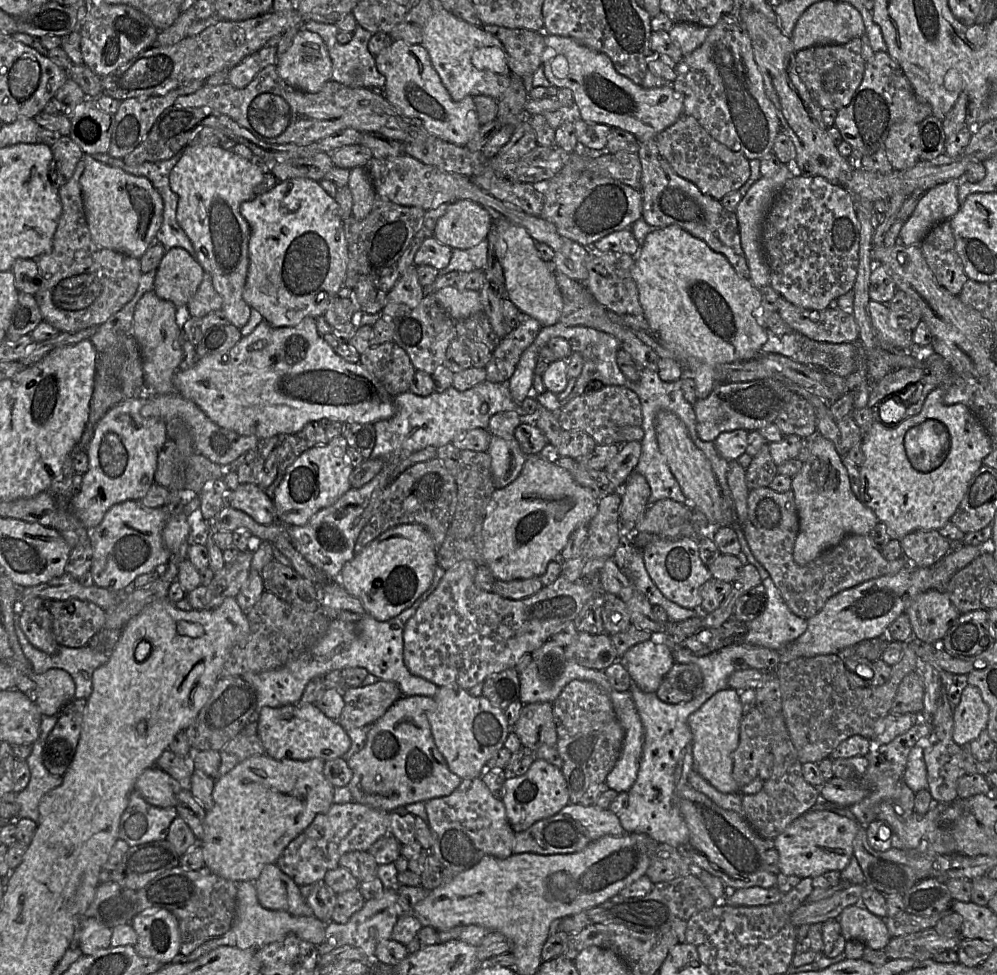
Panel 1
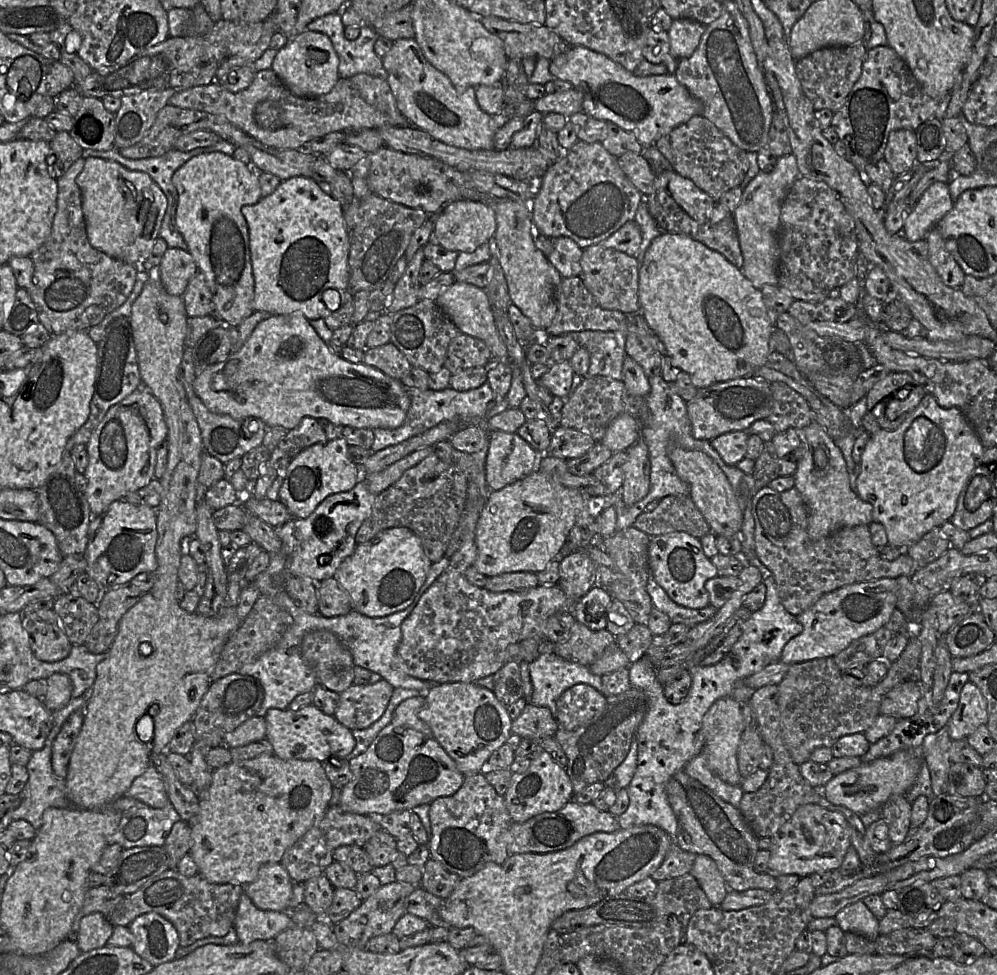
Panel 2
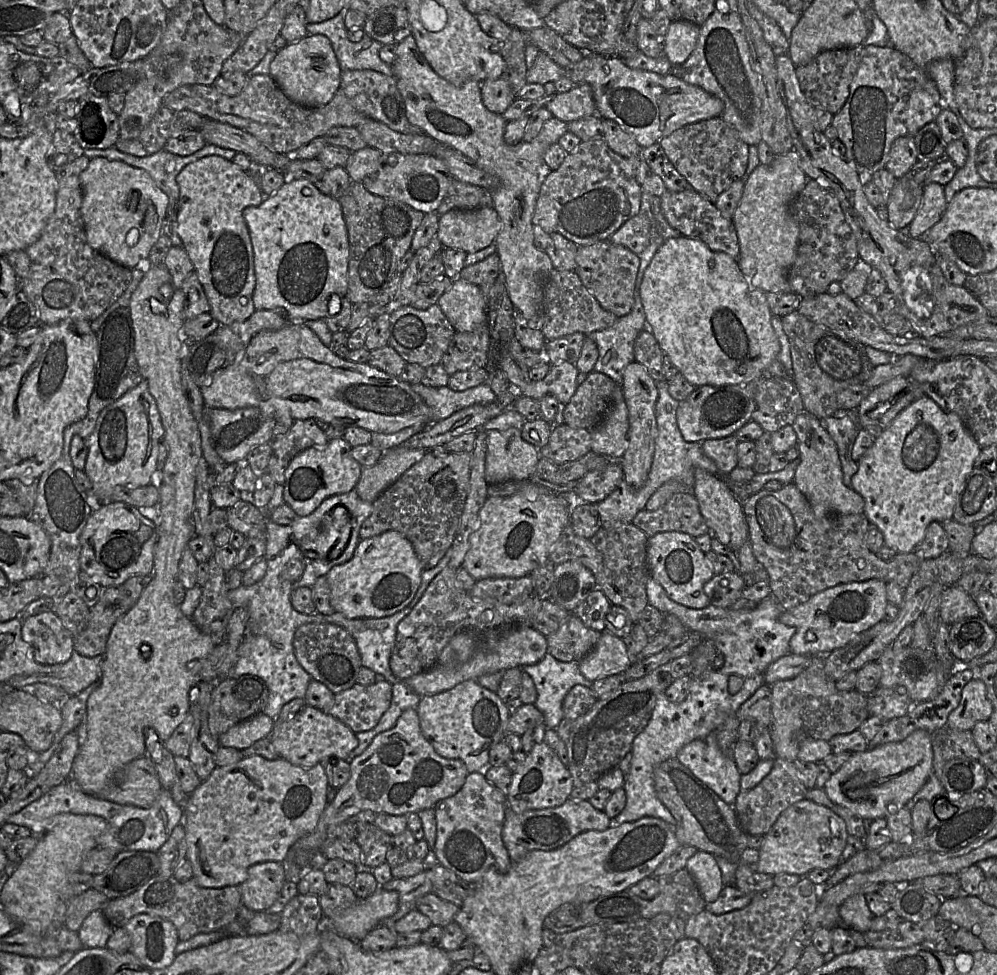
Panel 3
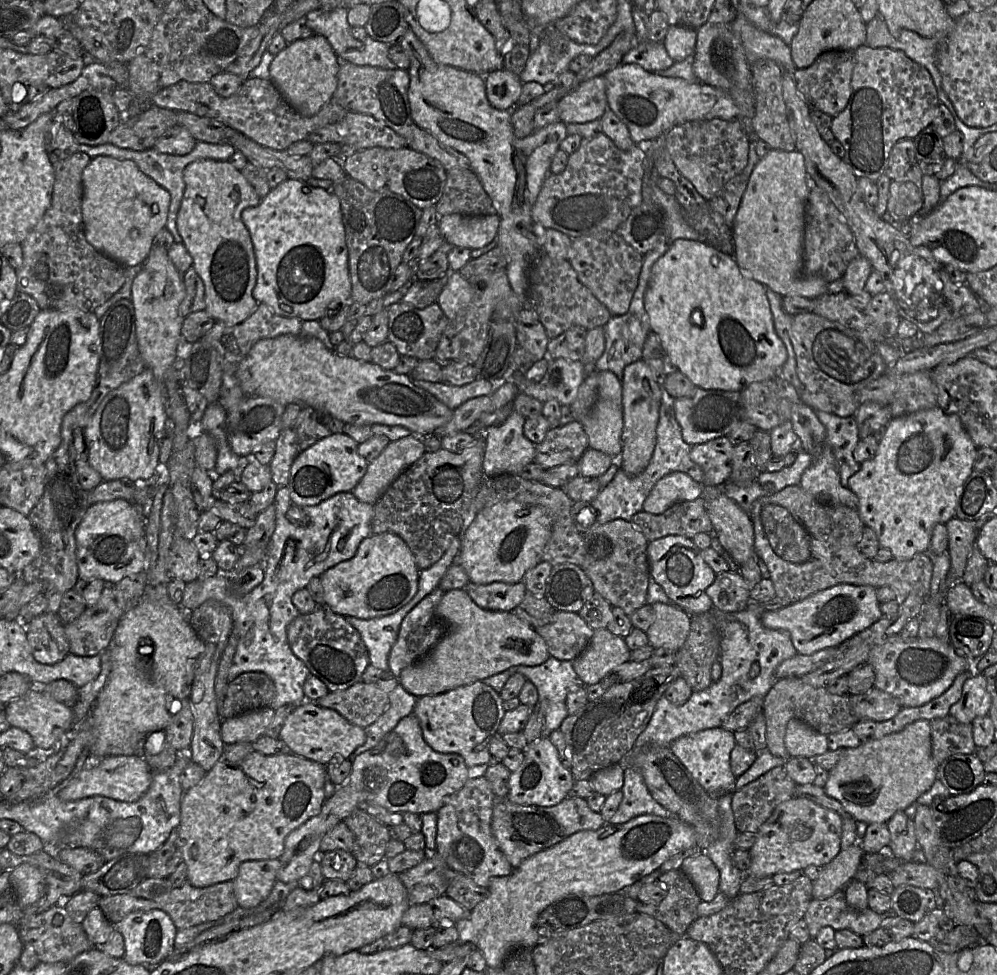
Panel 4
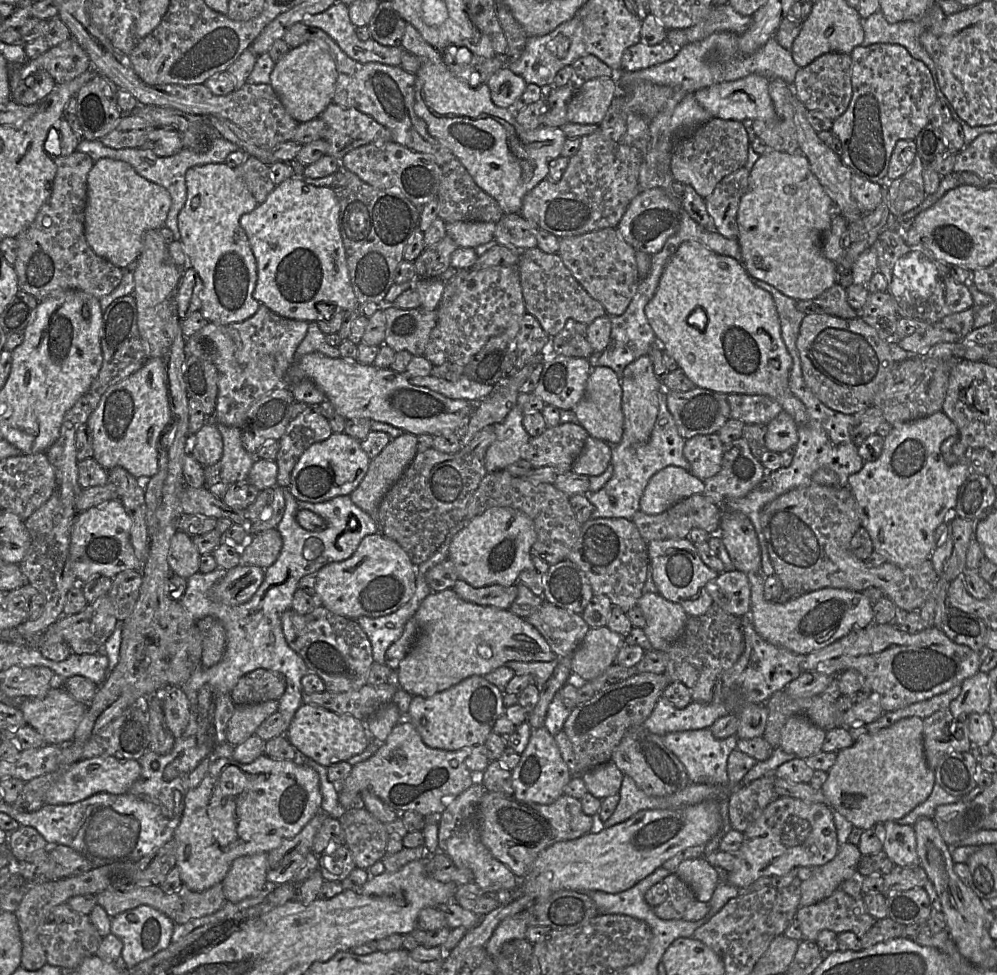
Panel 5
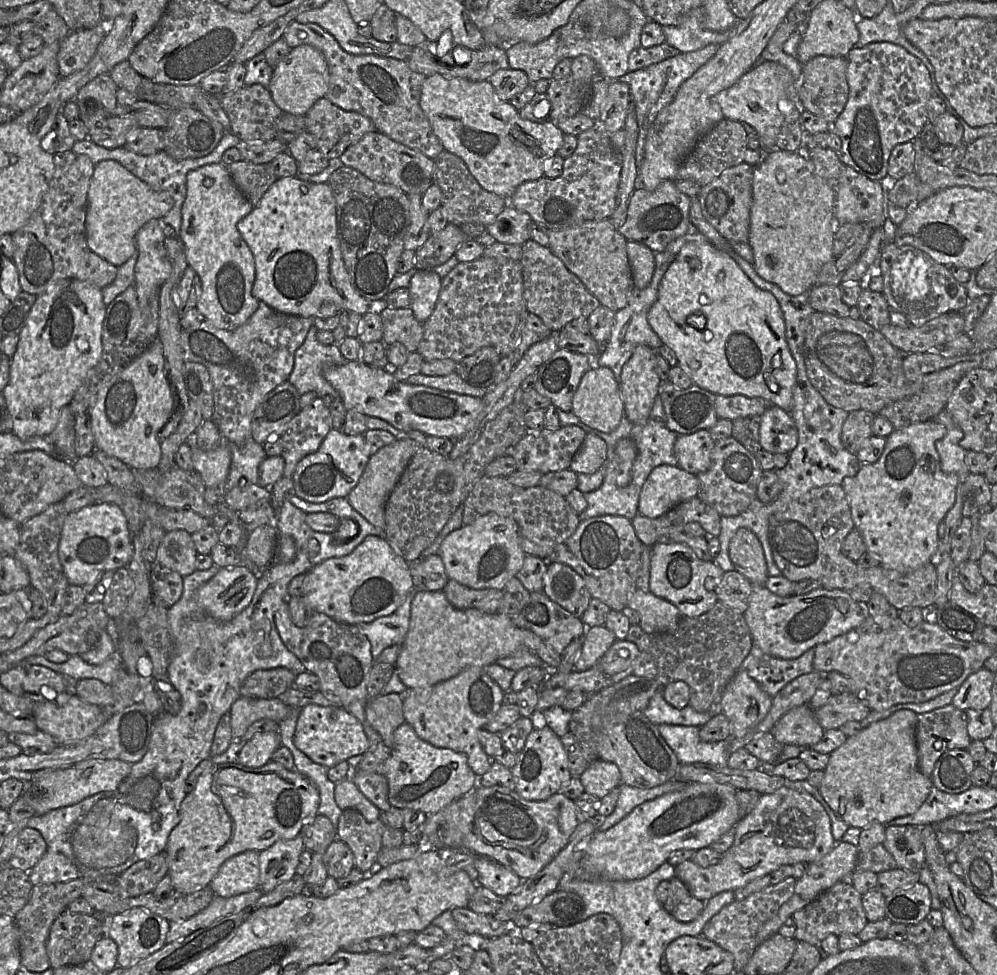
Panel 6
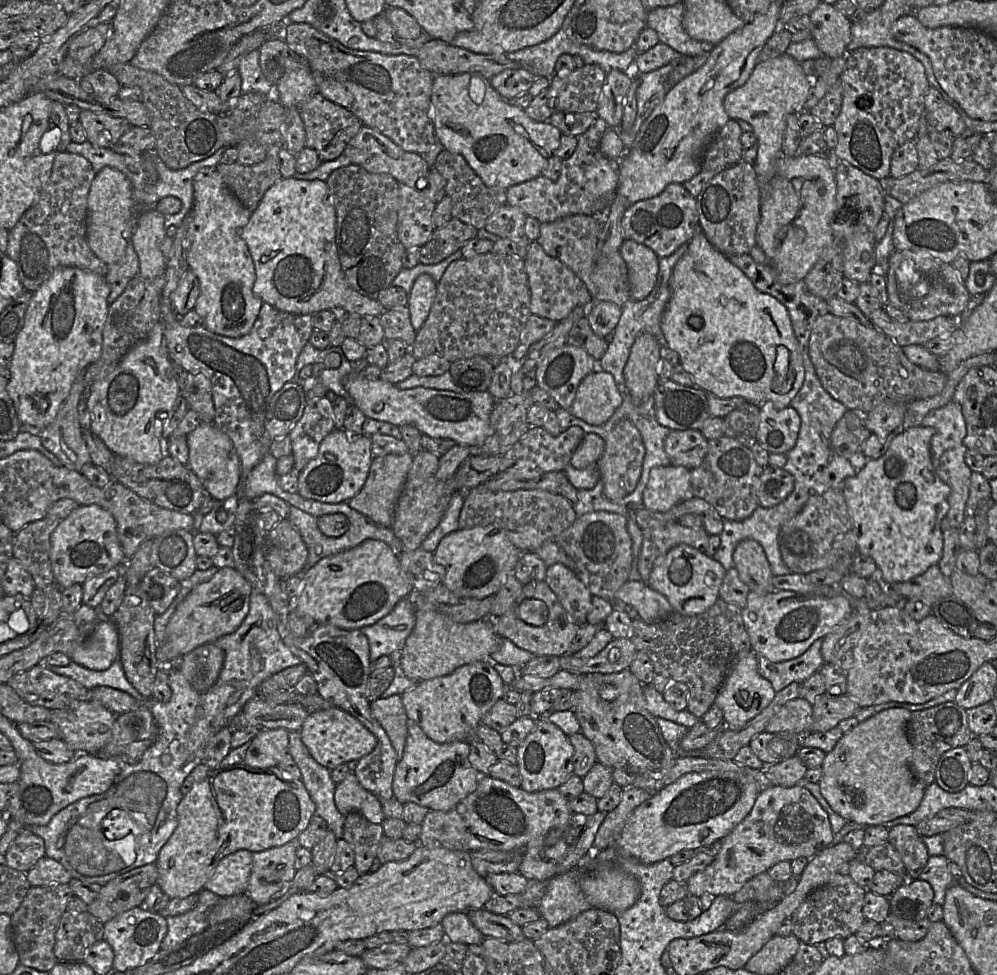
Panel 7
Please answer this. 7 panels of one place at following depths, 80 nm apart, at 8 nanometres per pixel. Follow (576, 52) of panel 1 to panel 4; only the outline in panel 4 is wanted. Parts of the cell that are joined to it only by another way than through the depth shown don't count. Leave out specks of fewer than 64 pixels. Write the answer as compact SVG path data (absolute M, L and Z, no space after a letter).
M622 63L603 77L608 108L625 124L635 144L663 138L673 127L687 122L741 118L741 110L728 92L706 84L690 84L680 78L645 71L636 64Z

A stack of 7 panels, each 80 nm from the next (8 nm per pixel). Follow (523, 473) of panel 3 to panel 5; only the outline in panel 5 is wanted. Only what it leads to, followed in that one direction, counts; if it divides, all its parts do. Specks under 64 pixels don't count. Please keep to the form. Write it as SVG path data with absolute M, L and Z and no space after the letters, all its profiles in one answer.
M517 405L503 422L494 424L496 439L485 455L488 473L505 470L521 459L521 450L531 439L523 426L523 417L524 414Z

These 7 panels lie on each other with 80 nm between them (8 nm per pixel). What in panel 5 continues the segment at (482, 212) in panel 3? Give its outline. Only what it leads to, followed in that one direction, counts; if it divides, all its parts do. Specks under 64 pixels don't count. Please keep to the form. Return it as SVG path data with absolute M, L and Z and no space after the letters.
M455 221L446 223L446 235L460 248L476 248L494 239L496 223L482 221Z

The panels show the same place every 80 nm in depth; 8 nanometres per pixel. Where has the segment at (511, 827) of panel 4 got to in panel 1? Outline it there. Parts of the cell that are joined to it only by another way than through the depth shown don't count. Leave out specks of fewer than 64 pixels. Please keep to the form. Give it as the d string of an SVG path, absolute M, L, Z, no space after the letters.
M568 803L558 813L537 821L528 829L515 833L513 853L536 853L540 855L575 853L603 836L626 834L617 814L598 806Z

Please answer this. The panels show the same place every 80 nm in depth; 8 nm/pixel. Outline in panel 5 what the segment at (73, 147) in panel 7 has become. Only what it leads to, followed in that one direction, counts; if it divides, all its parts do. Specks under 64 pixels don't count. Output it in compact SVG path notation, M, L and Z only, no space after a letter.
M220 137L215 139L208 151L204 153L197 153L192 149L182 148L178 153L168 157L158 157L150 150L144 150L140 148L122 148L112 149L106 147L99 140L89 141L84 138L80 139L77 144L77 151L88 154L93 161L97 161L101 158L110 158L113 160L119 160L128 163L136 171L138 175L146 180L156 183L165 188L171 196L171 206L165 221L165 226L173 233L174 240L180 241L180 232L178 229L177 219L180 210L183 208L187 193L185 183L186 171L195 166L201 166L205 164L224 163L226 157L237 150L239 147L231 143L224 138Z

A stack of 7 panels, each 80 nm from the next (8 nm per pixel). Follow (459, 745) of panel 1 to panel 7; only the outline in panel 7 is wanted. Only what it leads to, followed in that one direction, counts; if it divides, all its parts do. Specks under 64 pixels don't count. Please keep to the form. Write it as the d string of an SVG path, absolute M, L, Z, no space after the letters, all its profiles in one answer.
M477 661L457 668L451 674L417 682L415 687L401 694L402 703L407 718L416 723L423 732L434 742L449 743L464 741L469 744L469 761L480 773L488 776L490 768L498 761L495 753L483 743L474 740L474 730L491 707L503 697L507 686L489 661Z

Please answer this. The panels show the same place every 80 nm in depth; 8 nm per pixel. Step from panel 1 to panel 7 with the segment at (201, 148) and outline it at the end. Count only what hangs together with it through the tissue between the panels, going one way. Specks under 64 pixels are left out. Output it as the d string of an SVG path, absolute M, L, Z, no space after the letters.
M202 168L193 179L194 201L184 248L190 270L200 282L200 294L194 310L209 331L240 338L248 334L264 303L253 293L255 266L240 232L252 212L226 187L215 168Z

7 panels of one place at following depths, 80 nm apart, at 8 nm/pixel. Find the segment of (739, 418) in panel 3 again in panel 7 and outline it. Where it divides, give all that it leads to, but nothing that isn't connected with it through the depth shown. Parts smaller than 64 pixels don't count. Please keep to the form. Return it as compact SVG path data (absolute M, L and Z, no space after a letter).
M659 378L653 398L656 420L671 430L700 430L711 417L707 392L699 387L686 387Z

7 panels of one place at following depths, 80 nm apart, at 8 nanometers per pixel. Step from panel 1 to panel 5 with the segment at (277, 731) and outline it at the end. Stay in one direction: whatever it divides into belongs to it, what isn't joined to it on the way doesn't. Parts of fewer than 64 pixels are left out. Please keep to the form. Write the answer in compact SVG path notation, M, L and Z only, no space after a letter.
M309 704L300 706L285 734L292 746L324 767L347 761L362 753L370 743L371 735L363 721Z

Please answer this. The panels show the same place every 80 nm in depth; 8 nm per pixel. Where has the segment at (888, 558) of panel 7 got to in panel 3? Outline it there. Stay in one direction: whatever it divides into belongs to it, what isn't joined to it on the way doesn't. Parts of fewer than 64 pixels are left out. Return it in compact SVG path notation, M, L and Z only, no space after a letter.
M927 395L902 410L857 462L859 469L851 480L852 489L865 501L864 515L882 532L884 545L897 553L913 552L932 522L951 520L958 495L981 449L959 415L944 412Z

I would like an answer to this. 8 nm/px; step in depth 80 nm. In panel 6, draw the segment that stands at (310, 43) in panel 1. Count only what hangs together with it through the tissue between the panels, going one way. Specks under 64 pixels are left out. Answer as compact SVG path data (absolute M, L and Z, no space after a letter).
M300 45L291 49L274 68L269 91L282 111L305 116L317 100L325 97L328 85L329 70L322 52L311 45Z

